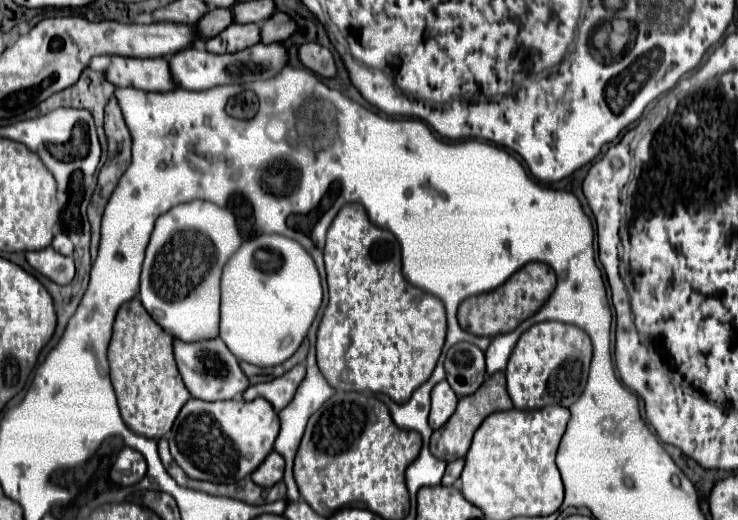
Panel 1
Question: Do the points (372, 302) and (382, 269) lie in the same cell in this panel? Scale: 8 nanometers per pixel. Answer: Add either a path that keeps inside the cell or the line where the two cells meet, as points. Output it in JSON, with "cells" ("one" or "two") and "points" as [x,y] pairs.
{"cells":"one","points":[[382,293],[388,280]]}

